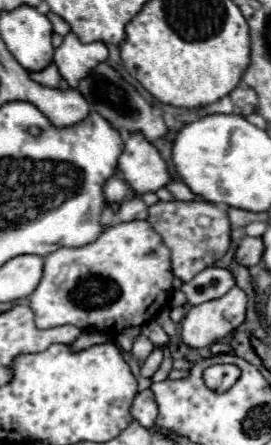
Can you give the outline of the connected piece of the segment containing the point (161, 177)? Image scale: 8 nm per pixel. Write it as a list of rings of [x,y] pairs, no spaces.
[[[142,134],[128,136],[126,148],[118,160],[118,170],[136,196],[158,192],[172,180],[166,162]]]

